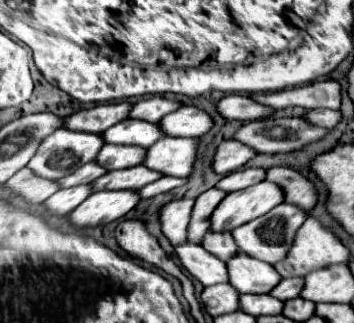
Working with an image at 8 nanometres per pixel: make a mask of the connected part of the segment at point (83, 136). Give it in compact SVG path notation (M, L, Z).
M61 128L45 138L27 168L43 178L57 180L69 176L73 170L77 170L77 166L95 160L103 146L105 140L101 134Z

